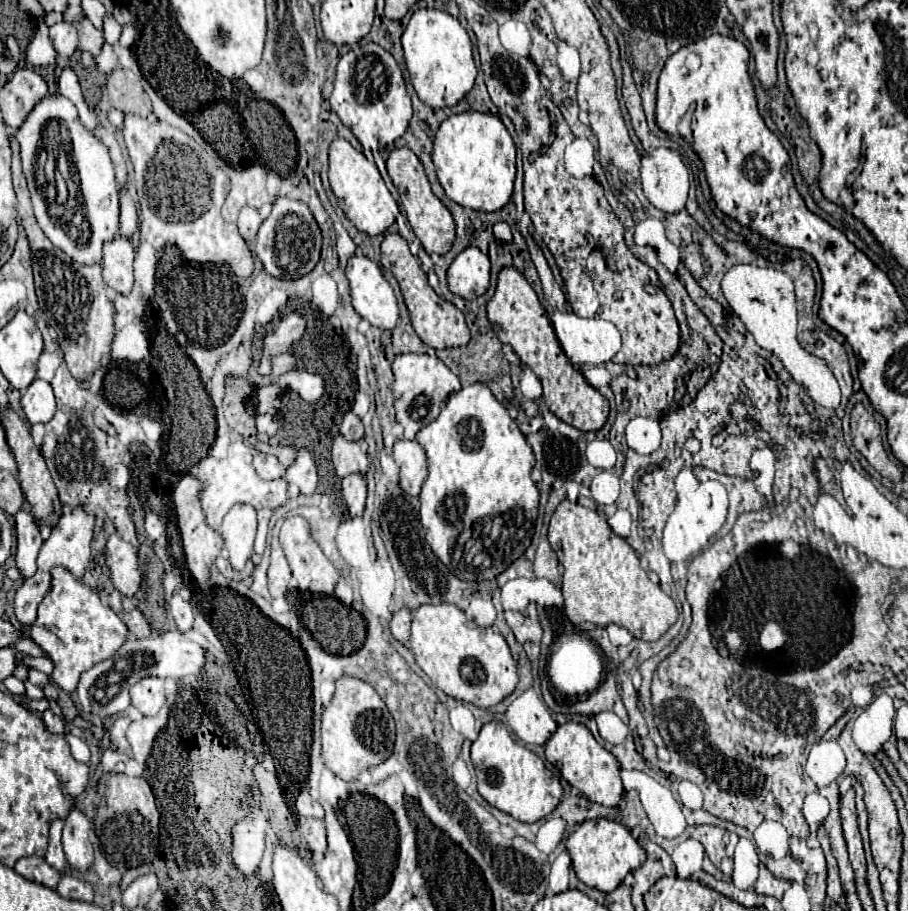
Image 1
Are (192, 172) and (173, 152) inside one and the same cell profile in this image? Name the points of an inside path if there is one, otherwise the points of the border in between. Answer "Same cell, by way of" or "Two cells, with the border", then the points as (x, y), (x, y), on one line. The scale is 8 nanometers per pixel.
Same cell, by way of (180, 165)

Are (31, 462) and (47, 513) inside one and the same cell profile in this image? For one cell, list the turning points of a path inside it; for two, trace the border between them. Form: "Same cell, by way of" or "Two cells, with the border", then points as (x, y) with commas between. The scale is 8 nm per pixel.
Same cell, by way of (37, 487)

